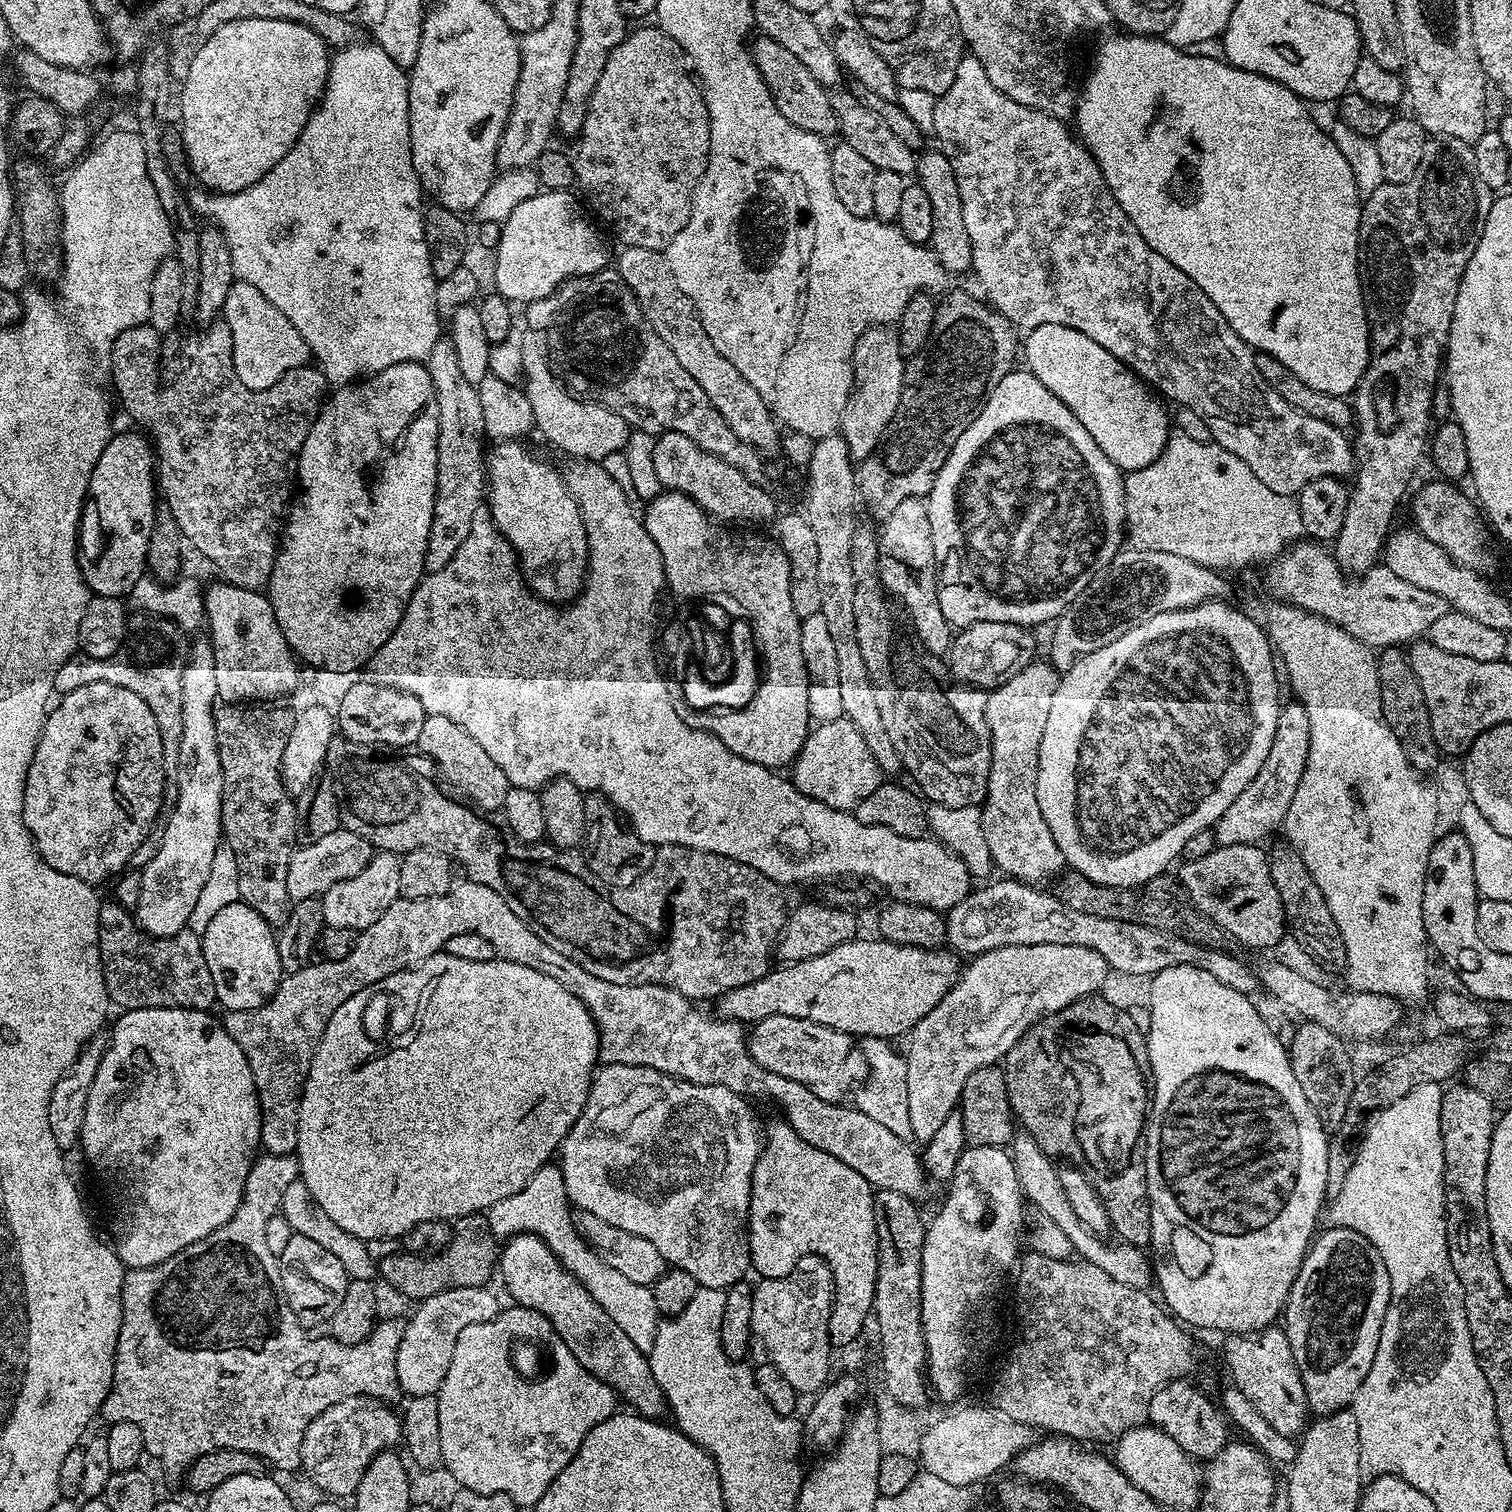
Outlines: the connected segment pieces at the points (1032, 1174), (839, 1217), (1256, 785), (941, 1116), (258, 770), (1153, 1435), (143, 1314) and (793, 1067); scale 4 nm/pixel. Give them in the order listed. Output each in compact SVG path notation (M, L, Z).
M1020 1130L1013 1135L1010 1155L1014 1162L1014 1170L1018 1174L1020 1190L1025 1199L1031 1205L1033 1203L1041 1215L1050 1218L1066 1233L1066 1238L1070 1238L1073 1249L1078 1253L1081 1261L1098 1266L1098 1270L1106 1270L1106 1274L1110 1274L1110 1278L1114 1278L1114 1282L1122 1282L1131 1288L1147 1289L1148 1283L1150 1285L1153 1283L1154 1268L1149 1257L1148 1260L1144 1257L1146 1255L1145 1249L1136 1248L1132 1244L1123 1242L1107 1244L1104 1238L1091 1232L1080 1222L1078 1214L1074 1214L1074 1206L1070 1206L1070 1202L1066 1200L1066 1190L1062 1190L1057 1165L1052 1165L1055 1164L1053 1157L1046 1155L1042 1146L1038 1146L1038 1142L1034 1142L1034 1138L1030 1138L1028 1132Z
M786 1122L772 1124L766 1128L766 1135L762 1140L760 1157L754 1166L752 1175L752 1197L750 1198L750 1210L748 1211L748 1249L752 1255L750 1265L753 1273L757 1272L757 1277L769 1280L790 1274L796 1268L801 1256L820 1256L832 1268L832 1278L836 1281L836 1291L832 1301L832 1313L830 1314L830 1338L833 1349L844 1350L848 1346L844 1343L844 1280L860 1280L860 1228L864 1228L864 1220L868 1220L868 1212L860 1212L860 1200L848 1200L848 1169L846 1162L838 1162L830 1154L810 1146L805 1140L795 1132Z
M1299 702L1291 703L1285 703L1280 709L1274 742L1270 742L1270 754L1266 754L1262 770L1254 774L1254 782L1250 782L1250 786L1246 786L1246 790L1242 790L1242 794L1230 802L1230 810L1226 810L1226 814L1216 821L1214 829L1217 845L1260 844L1275 828L1277 831L1283 825L1290 810L1290 802L1294 802L1294 790L1298 790L1310 750L1309 719Z
M1006 946L971 957L956 985L946 993L942 1002L938 1002L938 1006L934 1006L934 1010L930 1010L930 1014L926 1014L926 1018L922 1018L922 1022L912 1027L906 1040L906 1103L910 1105L912 1140L927 1142L934 1138L942 1122L957 1111L962 1086L966 1086L966 1078L970 1078L974 1070L1000 1064L1027 1028L1039 1022L1043 1016L1062 1010L1083 996L1099 993L1108 975L1110 969L1102 954L1086 946Z
M280 702L225 703L215 709L216 737L218 738L218 758L222 762L224 797L222 798L223 839L227 847L234 850L238 862L238 890L240 900L250 905L266 922L279 926L290 918L293 900L290 890L286 890L286 870L294 851L296 838L296 806L293 797L284 789L280 776L282 750L290 738L293 709L283 708Z
M1151 1426L1131 1428L1115 1441L1114 1447L1114 1461L1122 1474L1165 1509L1195 1509L1199 1505L1202 1499L1202 1476L1196 1473L1197 1461L1187 1456L1182 1446L1170 1438L1170 1434Z
M271 1154L257 1155L252 1161L252 1168L246 1178L246 1186L242 1194L242 1202L238 1210L218 1230L206 1234L198 1242L178 1250L170 1258L145 1268L130 1268L123 1273L124 1284L120 1288L120 1301L122 1302L122 1326L118 1330L118 1342L116 1343L116 1357L114 1358L114 1372L112 1384L108 1387L108 1393L104 1404L100 1407L99 1415L105 1416L108 1424L118 1422L134 1422L142 1430L142 1442L144 1451L149 1457L153 1456L168 1472L183 1473L189 1464L193 1464L202 1454L210 1454L214 1450L246 1450L246 1454L259 1456L261 1460L272 1464L282 1471L288 1472L300 1468L300 1447L302 1438L306 1434L306 1426L322 1414L334 1402L342 1402L351 1396L373 1396L376 1400L396 1402L401 1399L400 1383L398 1382L398 1342L402 1342L404 1324L396 1320L381 1319L372 1332L362 1342L357 1344L343 1344L332 1339L331 1335L307 1336L305 1325L293 1314L286 1298L280 1289L280 1266L278 1257L270 1254L266 1247L266 1222L277 1215L280 1211L282 1194L286 1192L286 1186L294 1182L300 1175L300 1163L295 1155L274 1156Z
M789 1016L762 1018L751 1025L746 1039L754 1062L782 1078L802 1082L806 1090L831 1104L841 1103L843 1096L848 1091L849 1095L868 1075L866 1058L854 1046L853 1037L813 1020Z

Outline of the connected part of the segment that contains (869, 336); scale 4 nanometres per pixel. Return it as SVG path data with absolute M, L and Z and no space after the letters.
M870 326L858 338L852 355L852 393L840 415L838 435L848 447L853 462L865 460L883 436L898 410L904 389L906 357L900 352L900 338L888 326Z

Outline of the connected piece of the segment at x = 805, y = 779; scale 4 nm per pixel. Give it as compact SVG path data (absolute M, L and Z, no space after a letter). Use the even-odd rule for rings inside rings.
M841 718L817 723L809 731L802 750L791 765L790 779L803 796L809 796L811 800L822 802L831 808L852 810L860 799L867 798L869 794L874 794L874 790L878 790L882 773L878 762L874 762L874 754L870 754L870 746L866 746L866 738L858 734L858 726L854 726L854 722L847 718Z

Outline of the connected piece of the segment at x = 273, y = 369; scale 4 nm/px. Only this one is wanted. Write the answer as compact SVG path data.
M236 280L233 287L236 289L236 330L230 334L236 351L233 372L247 389L269 389L285 372L305 367L311 352L301 332L294 329L294 324L260 290L241 280Z

